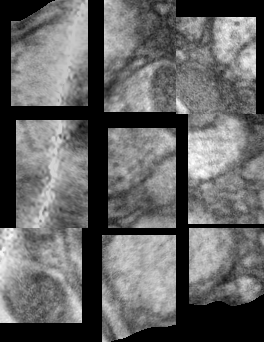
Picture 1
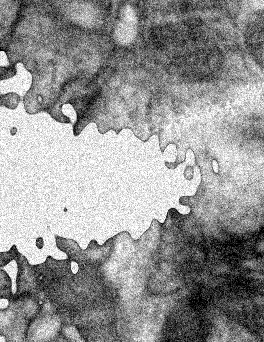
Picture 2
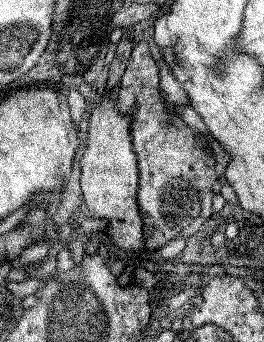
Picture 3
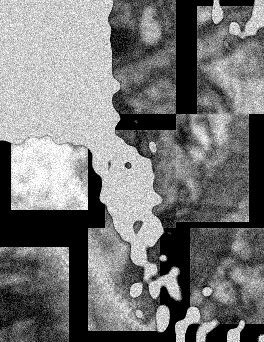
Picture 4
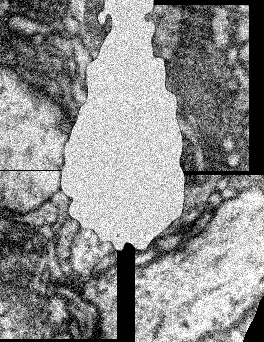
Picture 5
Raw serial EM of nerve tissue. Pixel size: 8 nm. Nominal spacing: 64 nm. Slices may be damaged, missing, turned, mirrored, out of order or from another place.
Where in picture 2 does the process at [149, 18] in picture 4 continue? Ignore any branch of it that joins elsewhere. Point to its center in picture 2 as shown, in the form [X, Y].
[124, 27]

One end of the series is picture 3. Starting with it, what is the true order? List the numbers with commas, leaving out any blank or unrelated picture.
3, 5, 1, 2, 4

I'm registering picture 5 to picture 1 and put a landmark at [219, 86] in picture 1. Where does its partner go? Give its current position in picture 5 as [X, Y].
[218, 95]

